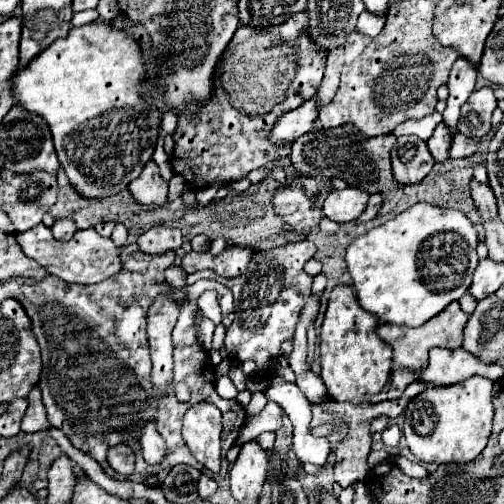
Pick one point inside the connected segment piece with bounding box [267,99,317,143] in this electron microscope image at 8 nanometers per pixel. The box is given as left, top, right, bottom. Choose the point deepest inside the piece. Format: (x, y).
(293, 124)

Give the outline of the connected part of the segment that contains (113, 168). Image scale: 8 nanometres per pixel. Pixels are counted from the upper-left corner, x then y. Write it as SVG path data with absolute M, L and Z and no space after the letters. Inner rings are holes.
M105 21L73 27L65 39L57 39L11 77L15 103L47 121L59 163L65 167L71 185L75 185L83 197L99 199L123 191L135 177L139 177L143 165L151 159L161 113L139 97L137 83L141 79L145 79L145 69L139 45Z

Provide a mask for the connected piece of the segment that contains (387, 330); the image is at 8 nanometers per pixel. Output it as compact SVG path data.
M457 301L447 305L447 309L437 313L431 321L423 323L421 327L397 327L397 325L389 325L389 323L381 323L377 327L377 335L393 349L391 389L397 393L403 393L405 387L415 381L415 373L427 365L427 353L431 347L449 347L449 349L459 347L465 323L467 323L467 313L459 307Z

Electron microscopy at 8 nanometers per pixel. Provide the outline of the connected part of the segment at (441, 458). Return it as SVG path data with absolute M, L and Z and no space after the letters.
M469 377L463 383L455 383L451 387L429 387L417 397L413 397L403 413L405 425L403 435L407 445L417 461L423 463L469 463L473 461L487 445L491 435L491 419L493 419L493 405L491 405L491 389L493 381L487 377Z

